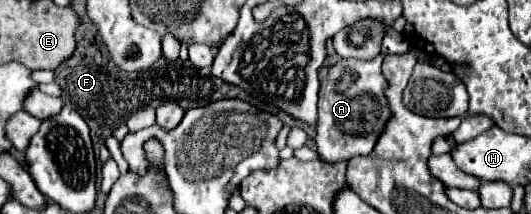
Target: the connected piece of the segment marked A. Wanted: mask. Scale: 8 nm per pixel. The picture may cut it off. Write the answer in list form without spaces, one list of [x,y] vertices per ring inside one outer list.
[[[384,55],[368,61],[340,59],[334,67],[322,73],[316,125],[316,145],[320,159],[336,163],[342,159],[352,159],[354,155],[368,155],[370,149],[374,149],[390,115],[384,97],[386,81],[380,73],[382,59]]]

